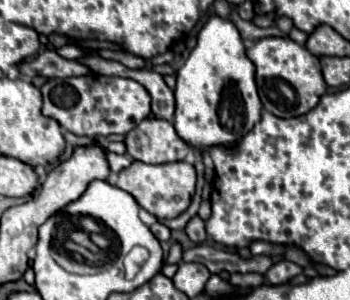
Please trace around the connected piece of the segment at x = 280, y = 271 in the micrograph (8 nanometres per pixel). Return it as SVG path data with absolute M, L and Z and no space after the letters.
M280 260L280 262L272 264L270 270L266 272L266 284L284 284L300 272L302 272L302 268L298 264L290 262L290 260Z

